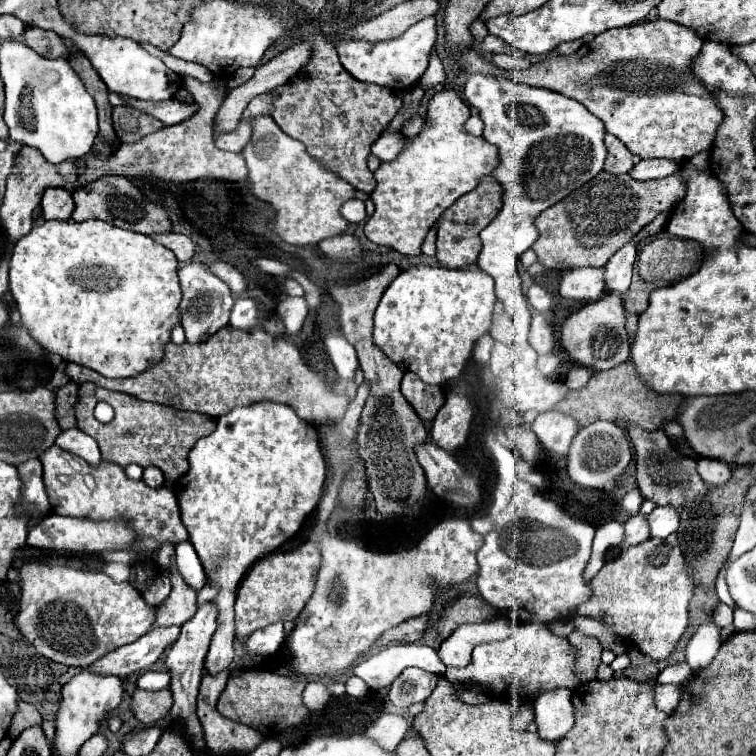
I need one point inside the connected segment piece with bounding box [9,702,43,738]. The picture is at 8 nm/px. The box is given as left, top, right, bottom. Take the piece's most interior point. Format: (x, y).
(26, 715)

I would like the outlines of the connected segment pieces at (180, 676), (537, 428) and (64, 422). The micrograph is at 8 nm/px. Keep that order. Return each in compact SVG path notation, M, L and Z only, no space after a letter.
M205 602L203 606L199 606L197 614L189 622L185 622L181 626L181 634L179 634L177 642L173 644L173 648L167 654L167 668L169 668L171 676L173 676L169 690L173 692L173 698L175 698L175 704L171 708L171 716L185 722L185 730L189 734L191 746L197 752L205 750L205 738L203 738L201 722L199 722L199 718L195 714L195 700L197 700L197 690L199 690L199 682L201 682L201 676L203 676L205 654L209 650L211 636L213 636L215 628L217 628L217 614L219 614L219 610L217 610L217 606L213 602Z
M551 410L539 414L537 420L531 424L531 430L535 432L545 450L559 456L567 456L571 440L579 432L579 424L571 416Z
M69 382L69 386L63 386L57 390L57 422L63 430L75 428L75 404L79 402L77 398L79 384Z

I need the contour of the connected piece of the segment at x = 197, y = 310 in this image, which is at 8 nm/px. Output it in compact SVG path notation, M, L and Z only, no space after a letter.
M189 262L183 268L179 268L179 280L183 288L183 298L181 298L181 326L187 334L187 342L199 344L211 338L217 330L225 328L229 324L229 312L235 304L235 298L229 290L229 286L217 278L213 272L203 262Z

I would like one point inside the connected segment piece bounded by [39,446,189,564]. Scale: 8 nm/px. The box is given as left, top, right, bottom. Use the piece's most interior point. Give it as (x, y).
(103, 492)

